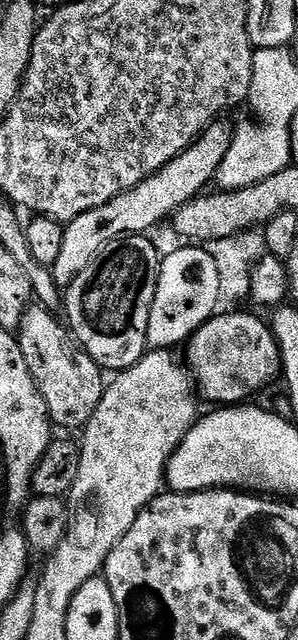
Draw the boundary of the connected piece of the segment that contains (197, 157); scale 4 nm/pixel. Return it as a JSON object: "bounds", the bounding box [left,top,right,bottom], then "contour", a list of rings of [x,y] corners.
{"bounds":[51,123,234,288],"contour":[[[232,123],[213,124],[190,148],[183,150],[183,154],[139,182],[139,186],[111,198],[111,202],[103,202],[103,206],[95,206],[95,210],[87,210],[87,214],[79,214],[79,218],[68,221],[63,234],[63,247],[51,269],[58,288],[68,288],[69,283],[80,272],[91,266],[91,262],[97,257],[97,251],[103,246],[113,240],[120,240],[122,236],[152,233],[156,224],[161,224],[164,220],[166,223],[183,205],[202,195],[208,189],[205,187],[214,183],[219,166],[231,148],[234,129]]]}

